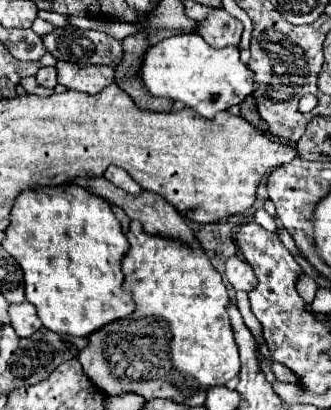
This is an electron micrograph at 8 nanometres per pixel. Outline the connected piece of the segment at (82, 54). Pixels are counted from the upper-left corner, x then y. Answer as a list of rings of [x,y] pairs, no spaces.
[[[63,26],[43,36],[43,42],[47,52],[51,52],[57,60],[79,66],[105,64],[115,68],[115,64],[121,64],[121,40],[99,30]]]

